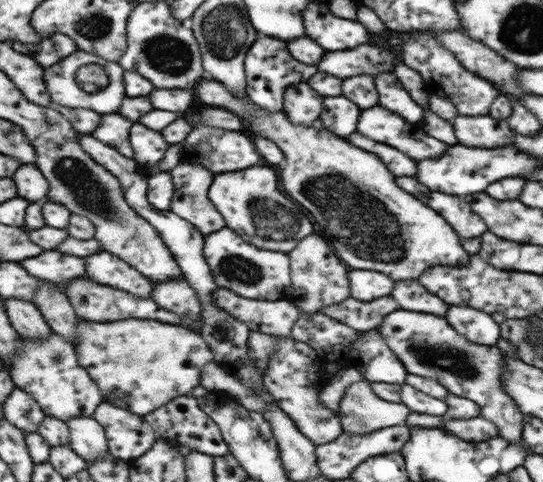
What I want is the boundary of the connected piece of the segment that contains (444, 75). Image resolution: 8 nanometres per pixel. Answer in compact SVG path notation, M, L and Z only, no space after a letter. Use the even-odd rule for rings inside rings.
M420 32L418 37L404 39L404 52L402 52L402 62L406 62L408 68L418 72L426 84L426 90L440 94L442 98L448 98L455 106L458 114L468 117L486 116L488 110L494 102L496 96L502 94L500 88L496 90L492 82L464 69L458 63L456 56L446 50L431 32Z

